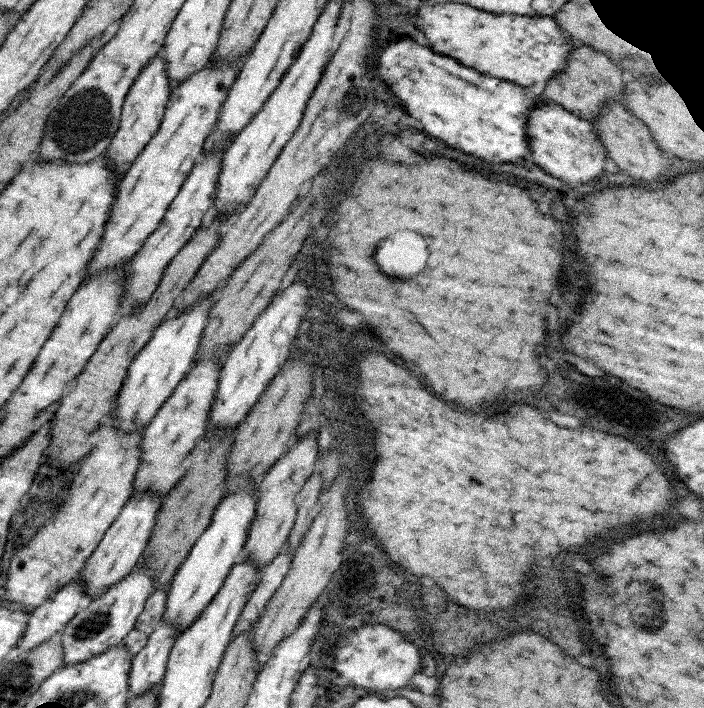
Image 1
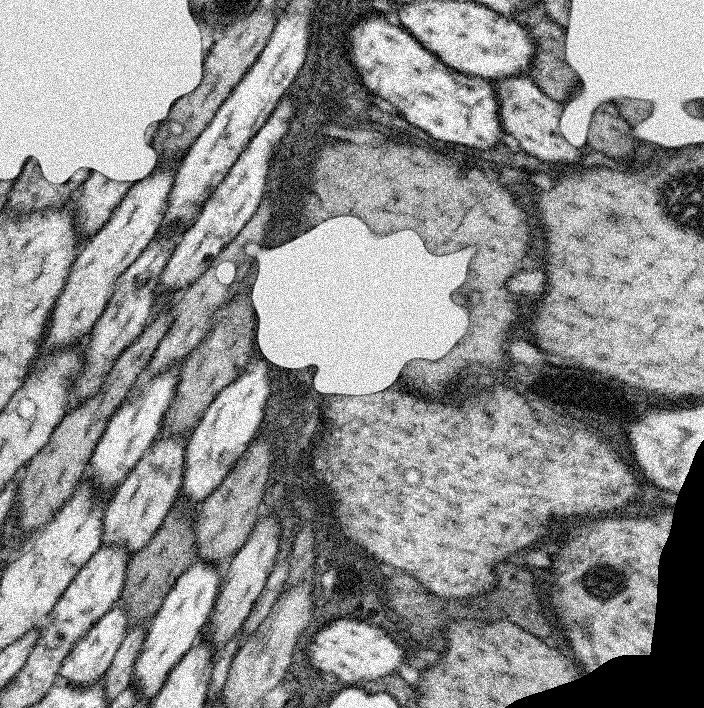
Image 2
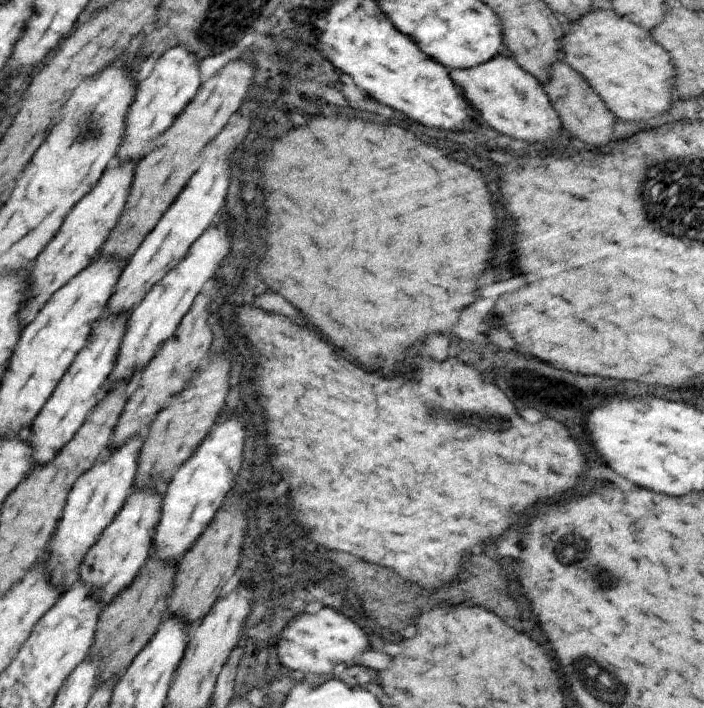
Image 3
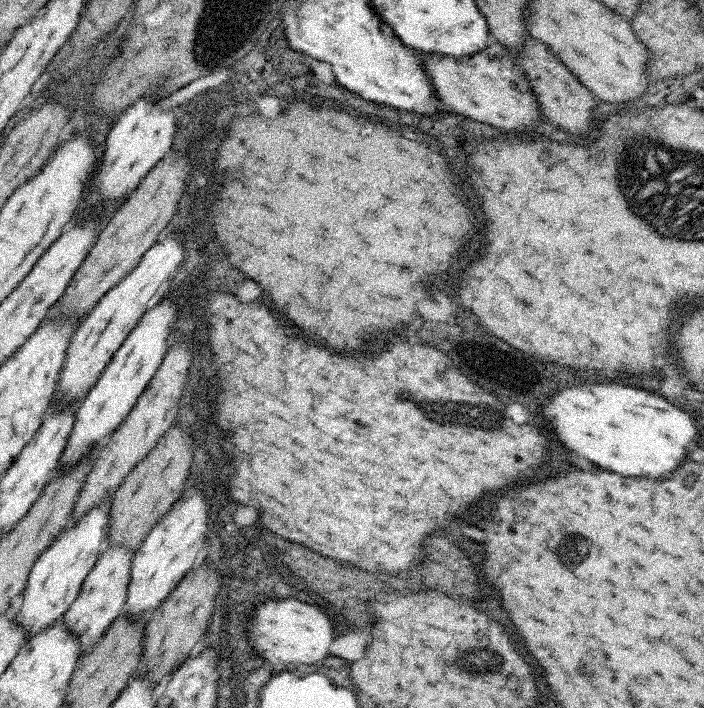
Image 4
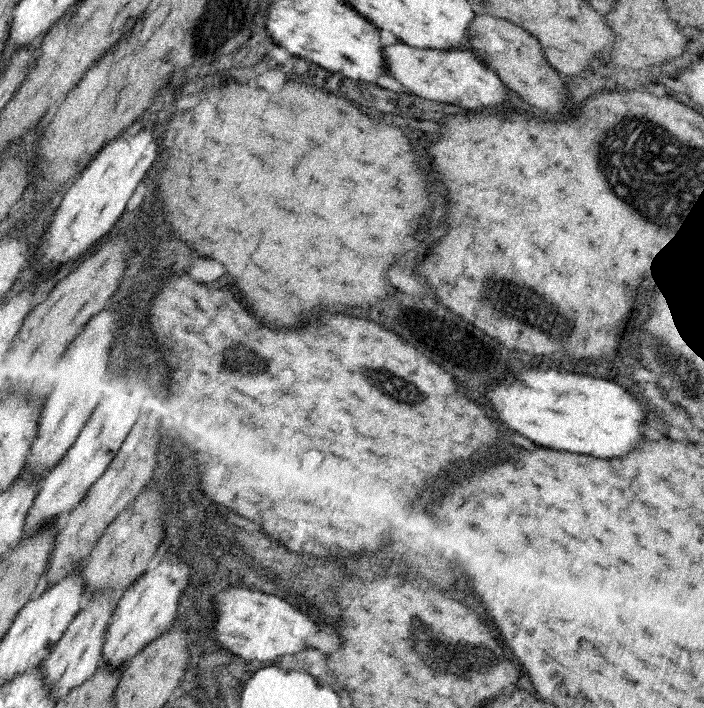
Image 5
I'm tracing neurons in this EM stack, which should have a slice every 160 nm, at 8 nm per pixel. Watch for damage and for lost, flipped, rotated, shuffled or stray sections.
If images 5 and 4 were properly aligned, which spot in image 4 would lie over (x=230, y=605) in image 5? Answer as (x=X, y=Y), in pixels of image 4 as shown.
(x=224, y=603)

